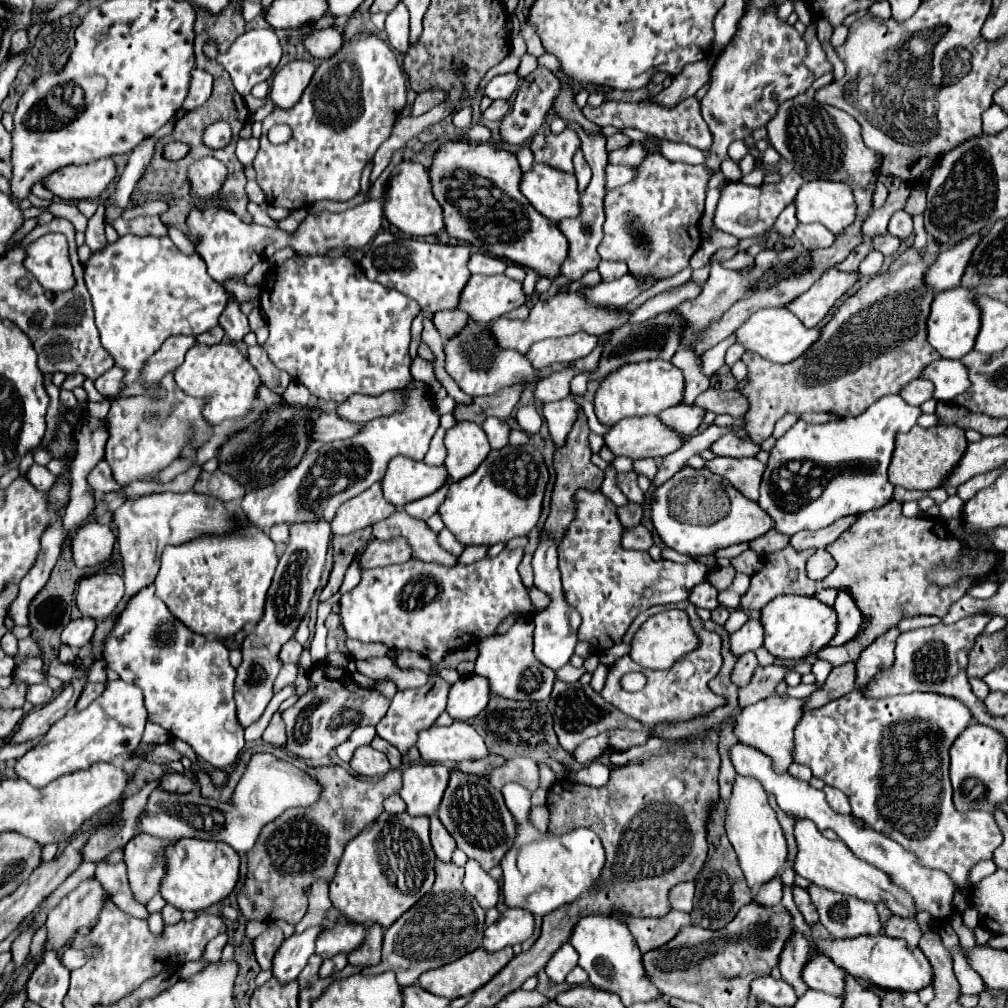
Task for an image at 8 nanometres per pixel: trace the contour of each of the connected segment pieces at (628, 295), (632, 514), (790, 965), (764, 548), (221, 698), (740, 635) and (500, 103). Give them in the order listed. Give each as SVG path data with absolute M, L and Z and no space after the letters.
M630 272L624 274L622 278L614 280L614 282L602 282L590 290L580 290L592 304L600 304L600 306L624 306L628 302L632 302L636 296L640 296L644 290L648 290L650 286L654 286L656 280L648 280L648 284L644 284L644 280L636 280L636 276L632 276Z
M628 500L626 506L618 508L618 516L620 516L620 522L624 526L638 526L640 518L642 518L642 508L638 504L634 504L634 502Z
M794 930L792 936L788 938L788 944L784 944L784 952L780 954L778 968L782 972L782 978L794 986L798 996L802 996L808 990L808 986L800 978L800 972L802 972L808 956L810 956L808 938L802 932Z
M770 530L766 532L764 536L752 540L752 550L756 550L758 554L766 554L766 552L774 552L774 550L780 550L784 548L784 544L788 544L790 538L786 538L782 532L776 532L776 530Z
M146 586L128 602L114 626L112 636L106 642L104 660L108 662L108 668L120 676L120 680L136 684L142 690L146 700L144 704L148 708L148 720L166 728L172 738L190 744L198 758L206 760L218 770L224 770L238 760L238 754L244 748L244 728L234 714L236 708L232 692L236 670L228 660L228 650L220 640L194 634L180 620L176 620L166 604L156 596L154 586Z
M748 620L740 630L730 636L730 652L740 658L746 652L756 652L762 646L762 624Z
M494 100L494 102L490 104L490 108L482 112L482 118L484 118L484 120L490 120L490 122L500 122L500 120L504 118L504 114L508 112L508 108L510 108L510 106L508 106L506 100Z

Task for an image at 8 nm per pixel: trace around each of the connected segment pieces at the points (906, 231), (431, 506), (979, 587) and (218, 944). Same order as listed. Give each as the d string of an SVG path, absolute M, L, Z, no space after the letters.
M904 210L894 212L892 218L890 218L890 224L888 224L888 230L892 234L896 234L900 240L906 240L912 234L912 230L914 230L914 224L912 224L910 214L906 214Z
M444 484L444 488L440 488L440 492L434 492L432 496L426 496L426 498L420 498L420 500L408 504L404 510L410 512L410 516L418 516L420 520L428 520L436 512L436 508L444 502L446 492L448 492L448 484Z
M980 582L970 588L970 594L974 598L992 598L992 594L998 590L998 586L1000 586L1000 582Z
M220 934L216 938L212 939L205 948L203 959L209 962L218 962L220 960L220 954L222 954L222 948L226 946L226 934Z

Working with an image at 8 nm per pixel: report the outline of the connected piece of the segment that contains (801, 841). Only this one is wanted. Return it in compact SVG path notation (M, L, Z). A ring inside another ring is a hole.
M794 818L794 838L796 838L796 858L792 862L792 868L796 874L808 878L812 884L818 884L818 886L826 886L830 890L836 890L836 892L842 892L842 894L850 894L850 896L856 896L856 898L862 898L862 900L870 900L870 902L878 902L878 900L886 900L888 908L894 912L894 914L900 914L900 916L916 916L916 910L914 910L914 904L912 904L912 898L896 888L888 876L880 870L876 870L874 866L870 866L868 862L864 860L858 860L850 848L844 846L842 840L828 840L822 836L822 832L812 824L812 820L808 818Z

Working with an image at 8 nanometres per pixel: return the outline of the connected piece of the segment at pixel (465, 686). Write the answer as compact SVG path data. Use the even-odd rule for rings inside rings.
M464 676L450 686L446 712L454 720L470 720L478 716L488 704L488 680L482 676Z

